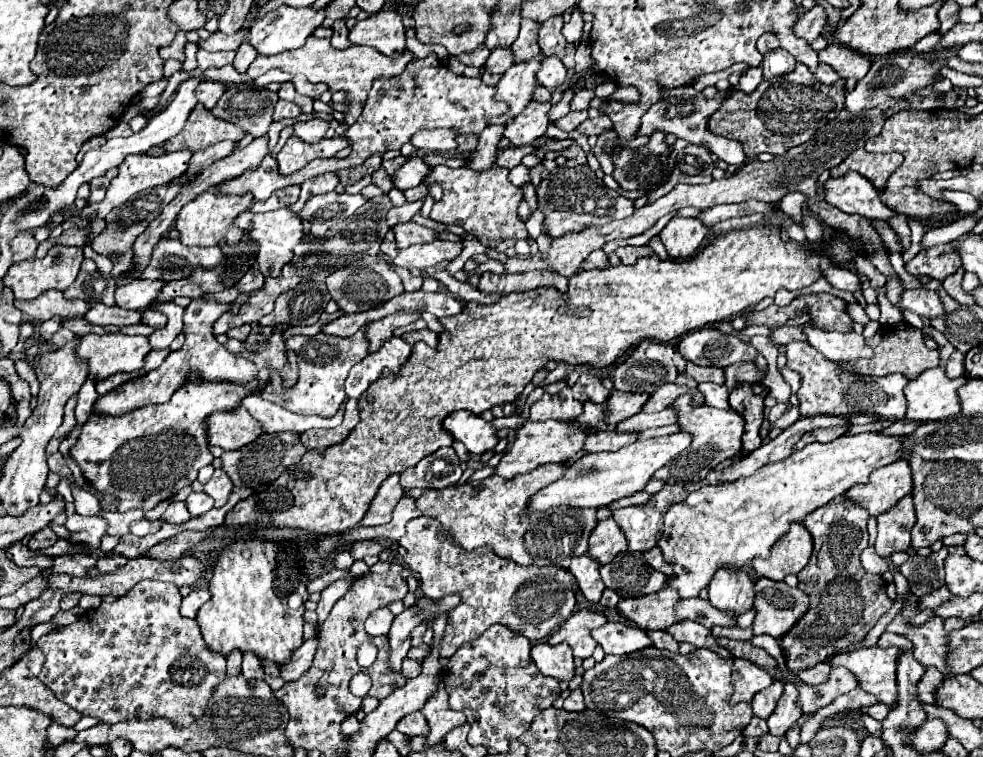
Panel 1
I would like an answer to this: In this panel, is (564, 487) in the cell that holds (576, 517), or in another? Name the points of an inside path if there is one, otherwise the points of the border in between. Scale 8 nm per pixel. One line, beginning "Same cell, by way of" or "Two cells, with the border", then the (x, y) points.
Two cells, with the border (568, 468), (562, 478), (544, 487), (542, 491), (538, 491), (531, 498), (530, 509), (532, 511), (547, 511), (559, 506), (597, 509)

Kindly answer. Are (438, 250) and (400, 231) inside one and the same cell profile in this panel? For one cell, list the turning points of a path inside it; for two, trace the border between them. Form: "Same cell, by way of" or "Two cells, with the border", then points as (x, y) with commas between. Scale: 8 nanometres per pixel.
Two cells, with the border (398, 251), (404, 250), (405, 248), (410, 248), (412, 245), (415, 244), (431, 243), (433, 242), (433, 240), (436, 239)

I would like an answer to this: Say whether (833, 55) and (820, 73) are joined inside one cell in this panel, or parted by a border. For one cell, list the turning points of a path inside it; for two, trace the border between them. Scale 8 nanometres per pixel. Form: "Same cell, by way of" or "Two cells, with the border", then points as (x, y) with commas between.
Two cells, with the border (820, 63), (828, 64), (831, 68), (833, 68), (833, 70), (835, 70), (835, 72), (839, 74), (841, 81)

